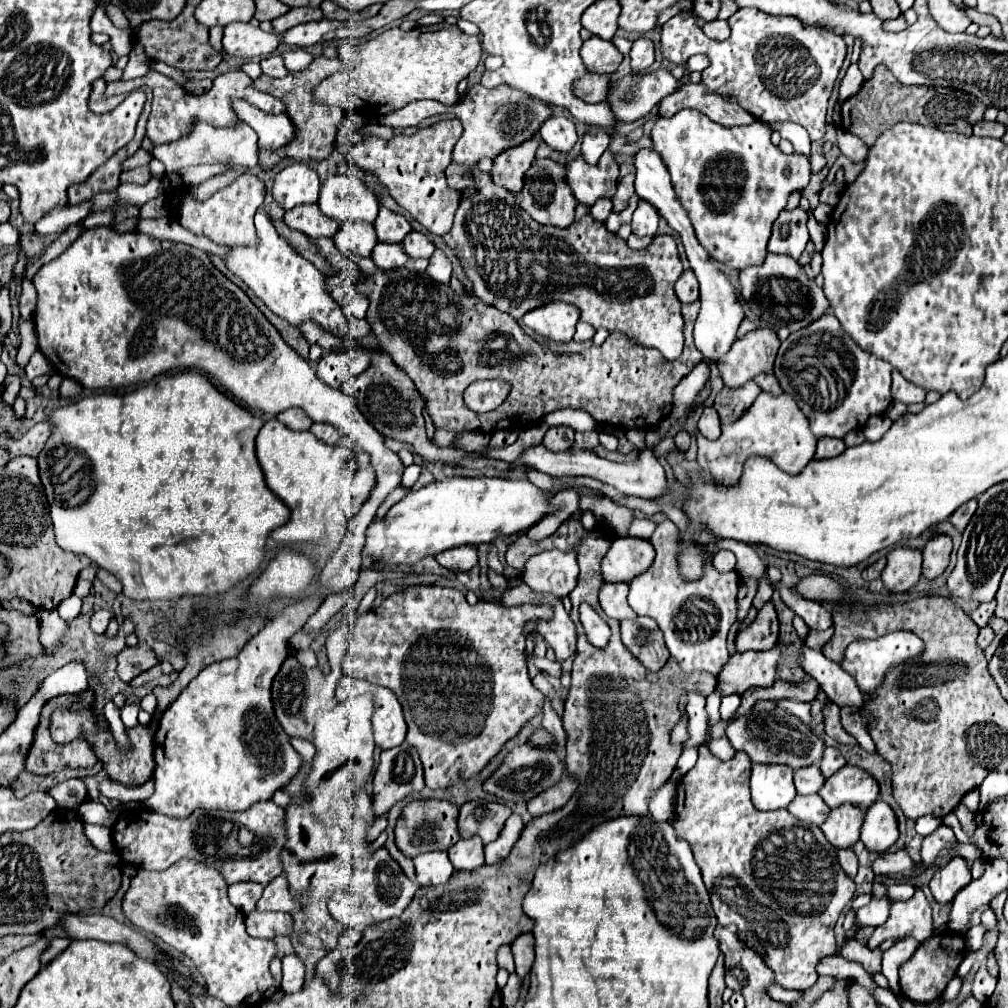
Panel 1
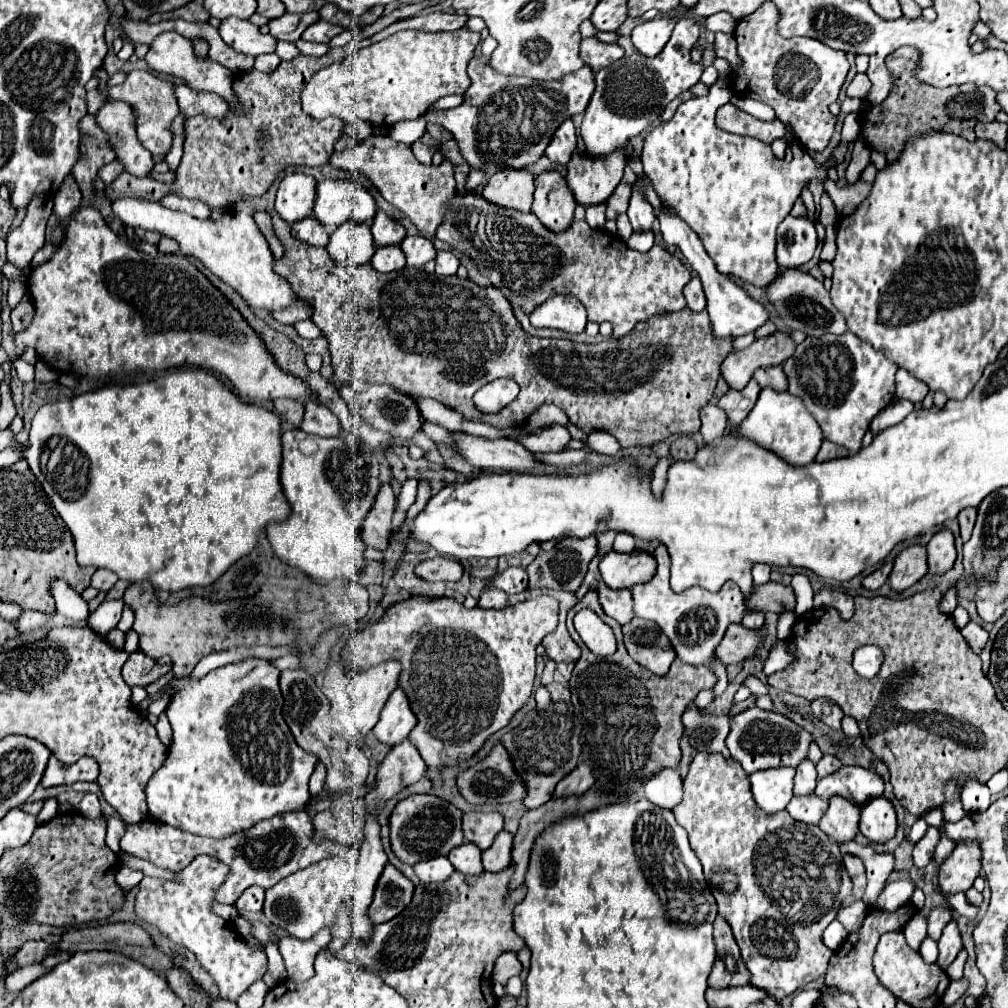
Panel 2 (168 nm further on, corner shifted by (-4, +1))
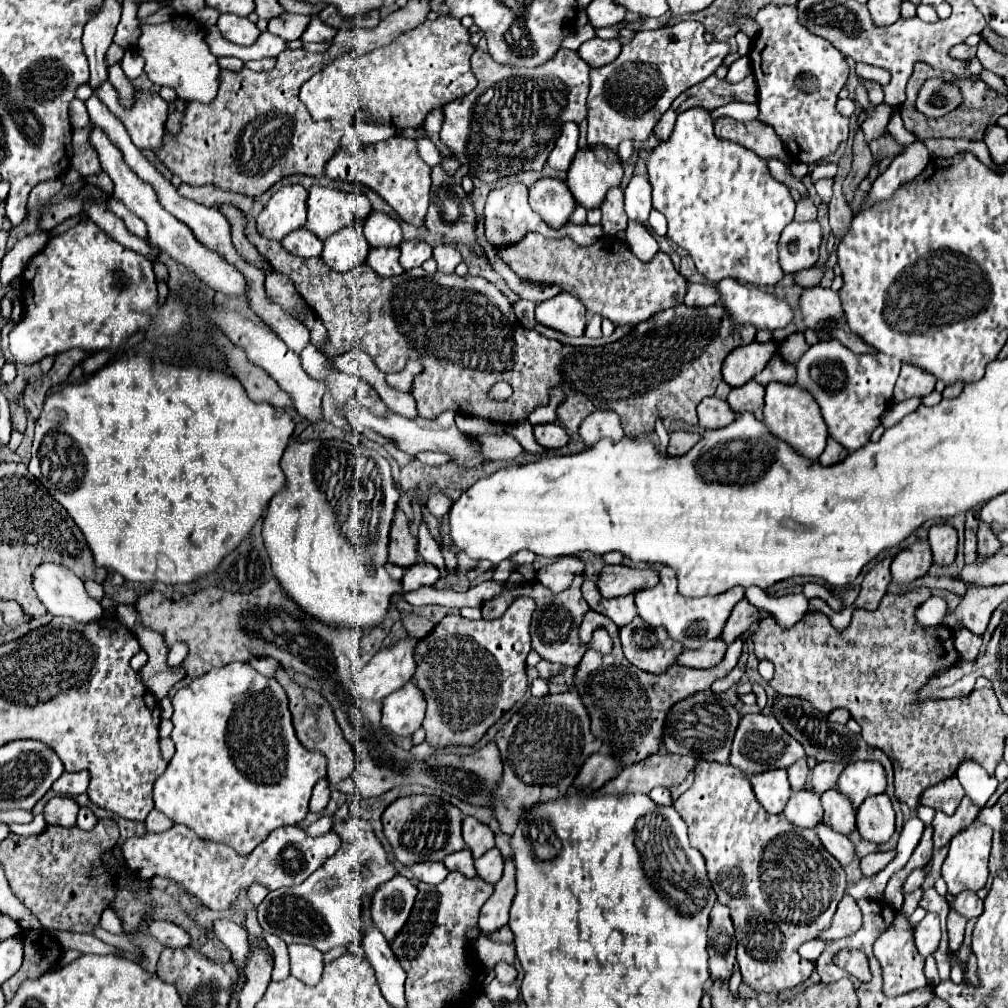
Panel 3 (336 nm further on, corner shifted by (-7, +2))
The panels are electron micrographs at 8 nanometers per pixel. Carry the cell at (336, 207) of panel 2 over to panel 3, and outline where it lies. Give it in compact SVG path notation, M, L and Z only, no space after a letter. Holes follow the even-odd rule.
M313 185L307 199L307 229L325 241L343 225L363 221L369 211L371 201L367 195Z

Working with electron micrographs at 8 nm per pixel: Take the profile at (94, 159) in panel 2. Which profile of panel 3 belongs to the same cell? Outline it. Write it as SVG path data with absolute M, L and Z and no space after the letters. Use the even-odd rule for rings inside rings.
M81 127L81 129L73 131L73 167L83 177L101 173L99 157L95 155L95 149L91 149L89 135L91 135L89 127Z

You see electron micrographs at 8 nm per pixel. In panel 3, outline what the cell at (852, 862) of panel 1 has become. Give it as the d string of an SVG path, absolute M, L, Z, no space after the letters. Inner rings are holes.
M877 851L863 857L863 859L861 859L863 877L871 877L871 875L875 875L877 871L882 871L893 857L895 857L895 851Z

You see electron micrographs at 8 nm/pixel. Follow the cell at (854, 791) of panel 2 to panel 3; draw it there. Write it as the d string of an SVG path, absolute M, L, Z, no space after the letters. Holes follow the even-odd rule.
M875 761L849 763L837 783L837 789L859 807L867 797L885 793L885 771Z

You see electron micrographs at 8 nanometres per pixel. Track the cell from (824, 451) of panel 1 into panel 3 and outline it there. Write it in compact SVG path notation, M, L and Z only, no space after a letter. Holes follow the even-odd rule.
M829 437L829 439L827 439L827 447L825 447L823 455L819 457L819 463L821 463L821 465L833 465L833 463L843 461L847 455L849 455L849 451L847 451L845 447L841 447L835 439Z

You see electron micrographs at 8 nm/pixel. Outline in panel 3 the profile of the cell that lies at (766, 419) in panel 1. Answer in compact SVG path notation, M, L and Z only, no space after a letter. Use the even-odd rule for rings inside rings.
M769 383L765 387L765 407L763 407L763 423L767 425L767 429L783 439L785 443L789 443L799 455L807 457L807 459L817 459L823 449L825 449L825 441L827 441L827 425L821 417L819 405L815 403L815 399L801 389L799 385L783 385L783 383Z

